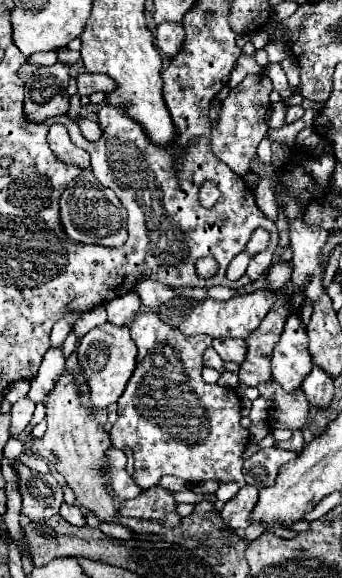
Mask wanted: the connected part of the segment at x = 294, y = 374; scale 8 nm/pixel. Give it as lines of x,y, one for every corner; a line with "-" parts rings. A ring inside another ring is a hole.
292,315
286,321
278,345
274,347
272,377
282,385
284,391
296,391
312,367
306,329
302,327
300,315

